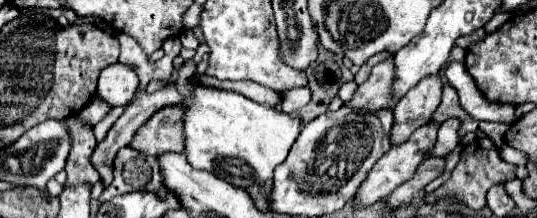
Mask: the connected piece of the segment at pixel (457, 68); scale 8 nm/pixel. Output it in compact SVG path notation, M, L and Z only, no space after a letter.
M451 62L447 68L449 84L457 90L461 98L461 106L477 120L483 122L503 122L507 126L515 120L515 106L513 104L499 104L485 98L485 94L477 88L475 80L469 76L462 62Z

